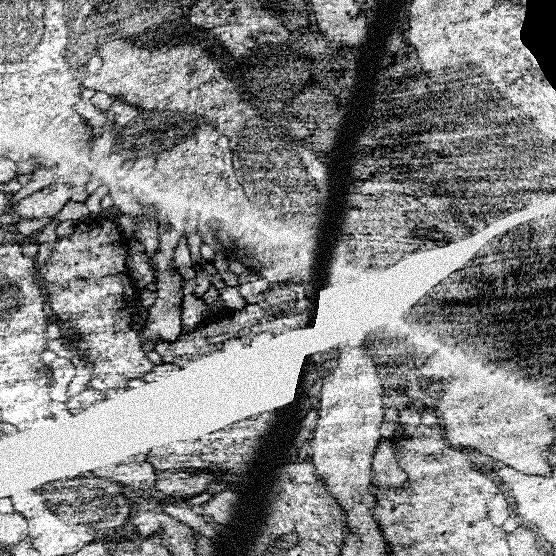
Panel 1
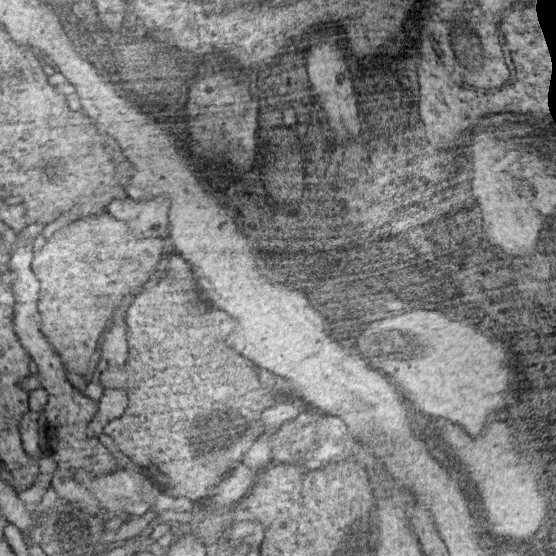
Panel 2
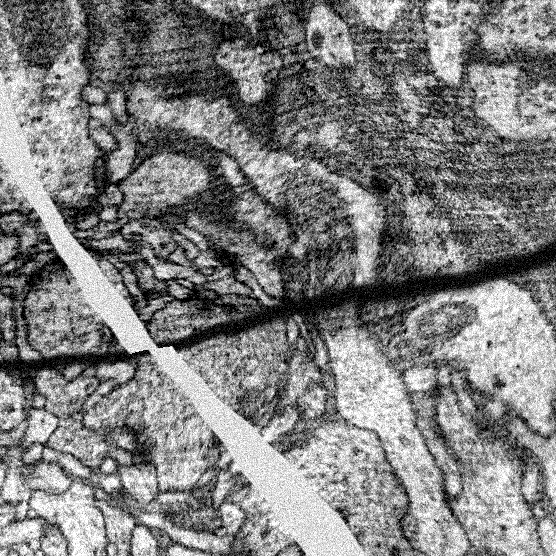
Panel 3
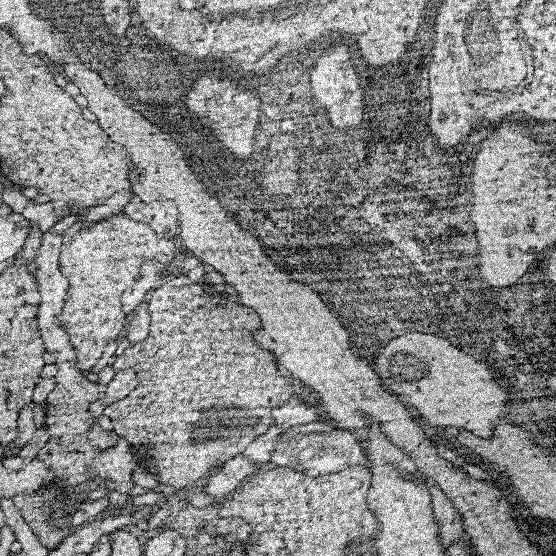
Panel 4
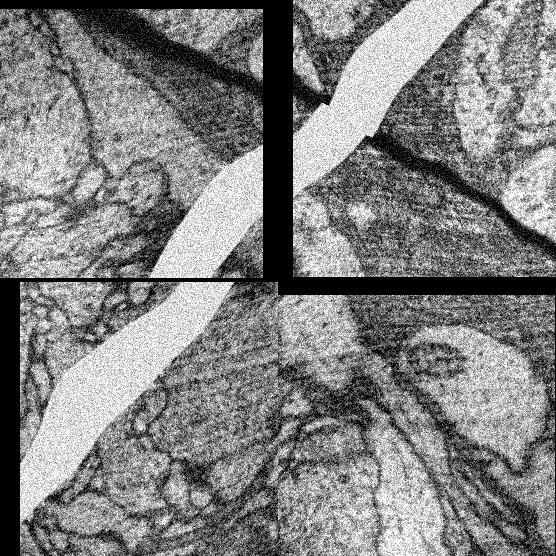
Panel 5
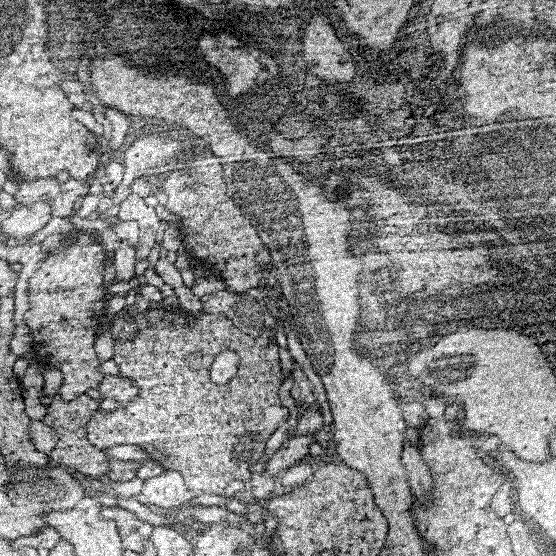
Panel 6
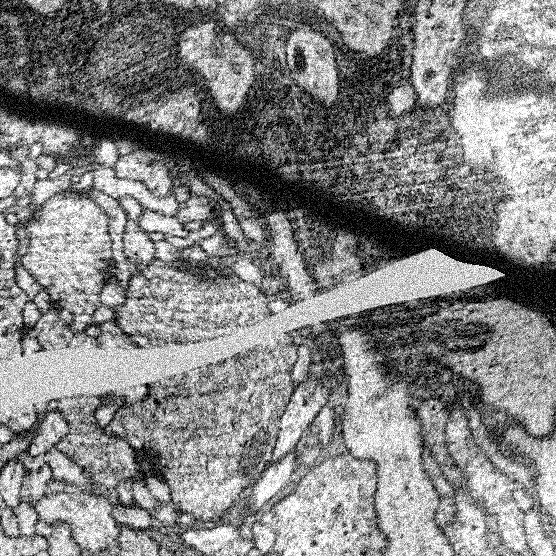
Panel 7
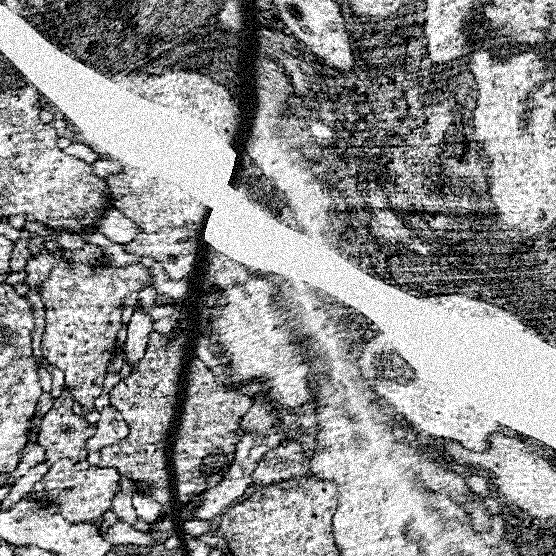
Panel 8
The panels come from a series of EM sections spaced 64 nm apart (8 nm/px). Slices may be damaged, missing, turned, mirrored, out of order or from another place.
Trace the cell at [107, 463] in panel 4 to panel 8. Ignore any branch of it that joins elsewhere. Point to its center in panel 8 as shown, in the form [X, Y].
[122, 503]

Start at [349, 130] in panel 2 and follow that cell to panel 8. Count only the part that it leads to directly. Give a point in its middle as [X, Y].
[314, 17]

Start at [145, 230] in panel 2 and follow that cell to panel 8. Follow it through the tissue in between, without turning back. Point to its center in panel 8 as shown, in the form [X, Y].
[173, 245]

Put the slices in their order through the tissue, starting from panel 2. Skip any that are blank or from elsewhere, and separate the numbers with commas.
2, 4, 5, 8, 7, 3, 6, 1

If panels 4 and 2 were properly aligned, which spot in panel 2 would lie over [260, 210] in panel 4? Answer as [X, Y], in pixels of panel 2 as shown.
[265, 212]

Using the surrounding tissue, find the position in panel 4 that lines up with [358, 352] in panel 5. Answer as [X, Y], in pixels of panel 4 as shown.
[352, 362]

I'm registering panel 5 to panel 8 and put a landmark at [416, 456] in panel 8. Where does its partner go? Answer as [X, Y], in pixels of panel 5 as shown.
[466, 474]

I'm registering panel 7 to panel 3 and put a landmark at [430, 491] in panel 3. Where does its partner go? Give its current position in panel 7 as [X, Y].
[416, 517]

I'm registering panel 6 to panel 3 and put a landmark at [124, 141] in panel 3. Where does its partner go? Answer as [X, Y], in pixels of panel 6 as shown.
[109, 122]

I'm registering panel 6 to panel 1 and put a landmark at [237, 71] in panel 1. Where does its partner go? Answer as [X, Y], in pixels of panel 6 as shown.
[235, 97]

